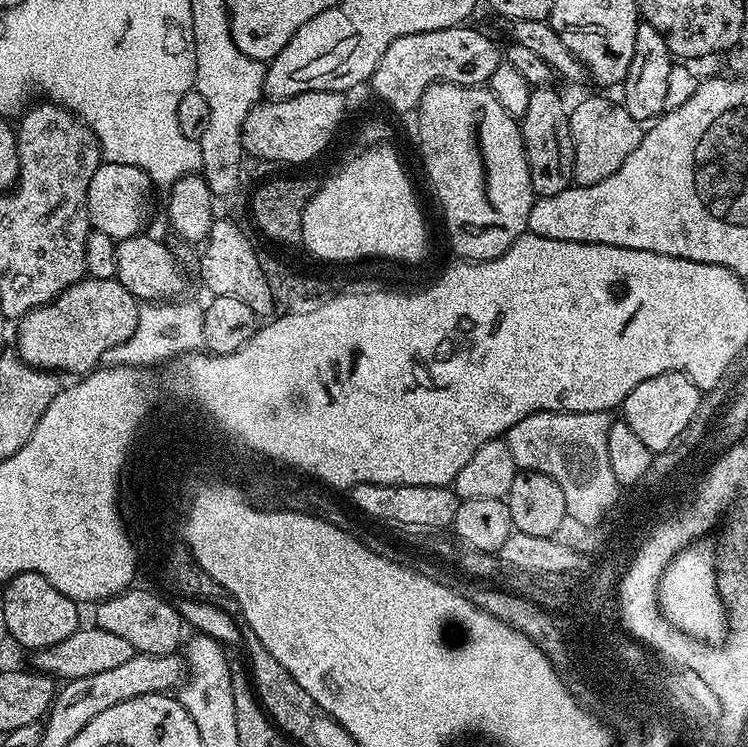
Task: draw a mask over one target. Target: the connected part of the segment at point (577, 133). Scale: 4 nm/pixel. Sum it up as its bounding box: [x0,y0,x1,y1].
[569,96,644,186]

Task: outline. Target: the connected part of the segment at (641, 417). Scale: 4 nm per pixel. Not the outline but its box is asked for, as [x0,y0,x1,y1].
[622,372,701,454]

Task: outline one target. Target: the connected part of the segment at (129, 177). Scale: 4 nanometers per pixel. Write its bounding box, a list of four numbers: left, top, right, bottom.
[87,161,154,242]

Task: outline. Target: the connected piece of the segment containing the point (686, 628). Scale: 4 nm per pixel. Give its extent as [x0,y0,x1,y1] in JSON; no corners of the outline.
[659,546,726,642]

